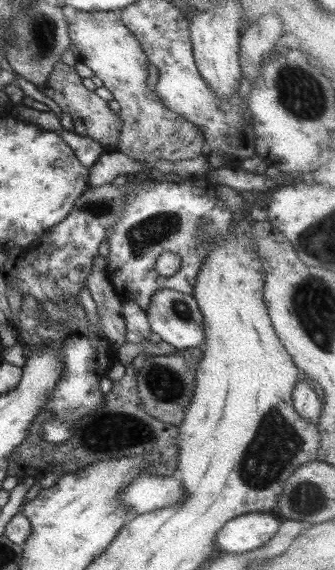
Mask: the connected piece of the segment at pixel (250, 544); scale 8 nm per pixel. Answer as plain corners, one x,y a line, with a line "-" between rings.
251,512
223,524
215,542
225,553
246,553
266,545
281,525
274,512

